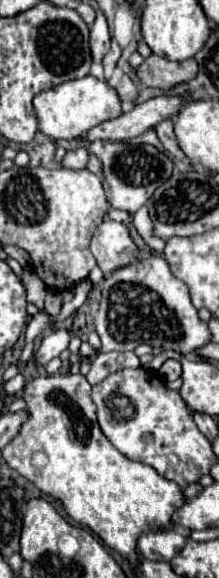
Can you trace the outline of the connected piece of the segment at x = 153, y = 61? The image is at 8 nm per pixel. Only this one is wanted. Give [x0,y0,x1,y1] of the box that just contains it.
[137,54,199,90]

